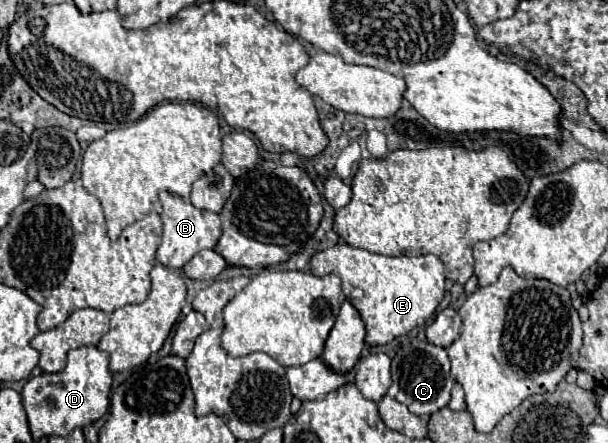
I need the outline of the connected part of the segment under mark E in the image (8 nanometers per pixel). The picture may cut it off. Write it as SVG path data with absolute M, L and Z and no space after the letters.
M338 242L328 250L316 252L310 260L310 270L314 276L338 274L342 278L342 292L364 320L366 344L370 346L388 344L424 324L444 298L444 264L434 254L392 258Z

